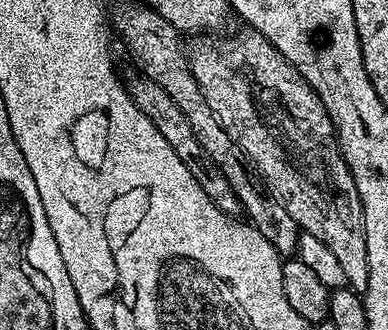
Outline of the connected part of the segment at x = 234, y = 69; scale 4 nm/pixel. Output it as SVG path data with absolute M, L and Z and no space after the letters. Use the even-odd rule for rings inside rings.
M241 28L238 34L230 38L217 37L221 36L194 37L193 47L189 46L187 50L190 70L207 104L211 106L211 112L227 130L227 135L239 144L254 163L272 195L287 208L300 229L315 236L315 240L323 240L323 244L331 248L343 268L348 289L364 292L369 286L369 269L361 201L345 159L334 156L325 162L325 150L336 151L338 145L333 121L327 108L323 108L323 100L319 100L311 84L303 80L301 73L277 51L275 44L269 42L258 30Z

